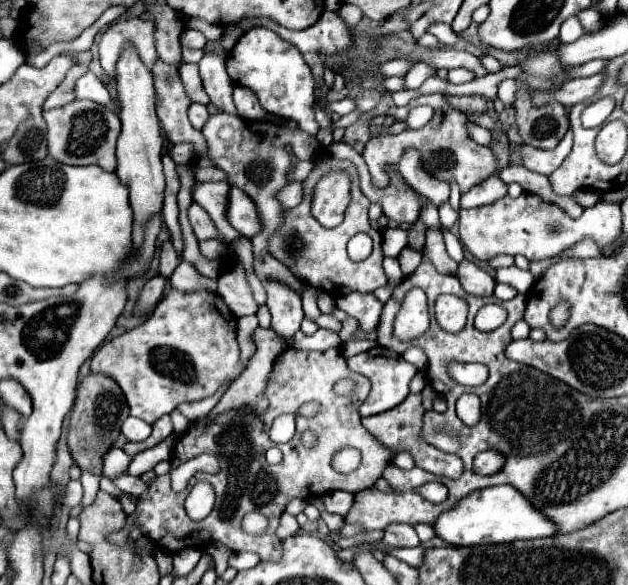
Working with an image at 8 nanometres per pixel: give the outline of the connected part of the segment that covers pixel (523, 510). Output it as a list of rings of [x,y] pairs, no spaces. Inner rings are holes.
[[[491,486],[475,490],[465,496],[453,510],[439,516],[435,532],[441,540],[455,546],[477,546],[477,544],[505,544],[515,540],[533,540],[557,534],[555,524],[543,516],[517,488],[513,486]]]

